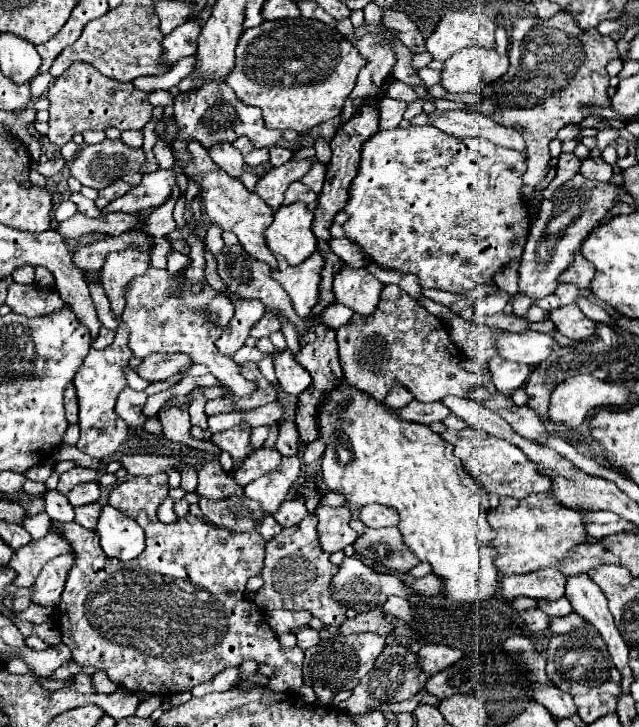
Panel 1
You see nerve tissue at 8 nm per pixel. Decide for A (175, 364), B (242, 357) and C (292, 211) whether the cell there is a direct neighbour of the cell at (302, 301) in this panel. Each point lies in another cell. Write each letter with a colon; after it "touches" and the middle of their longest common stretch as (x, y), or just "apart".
A: apart
B: apart
C: touches (296, 264)

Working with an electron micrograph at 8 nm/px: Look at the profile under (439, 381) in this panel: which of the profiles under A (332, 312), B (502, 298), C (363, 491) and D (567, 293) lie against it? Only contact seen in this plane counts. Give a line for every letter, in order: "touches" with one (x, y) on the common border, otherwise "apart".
A: touches (345, 323)
B: apart
C: touches (362, 390)
D: apart

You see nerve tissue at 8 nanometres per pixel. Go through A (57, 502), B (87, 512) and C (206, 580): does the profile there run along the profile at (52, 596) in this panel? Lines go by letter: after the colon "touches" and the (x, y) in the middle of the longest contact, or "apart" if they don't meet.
A: apart
B: apart
C: touches (66, 579)

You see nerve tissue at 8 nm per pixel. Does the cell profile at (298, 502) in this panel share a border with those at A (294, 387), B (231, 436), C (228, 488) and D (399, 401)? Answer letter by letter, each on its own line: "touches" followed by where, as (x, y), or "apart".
A: apart
B: apart
C: apart
D: apart

